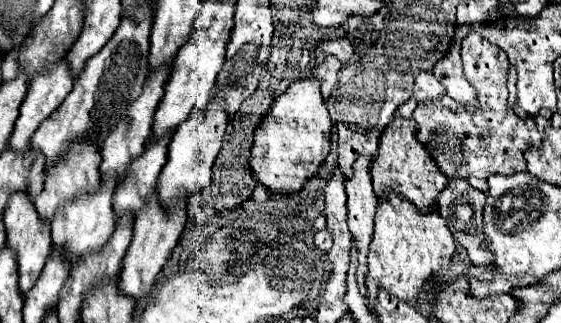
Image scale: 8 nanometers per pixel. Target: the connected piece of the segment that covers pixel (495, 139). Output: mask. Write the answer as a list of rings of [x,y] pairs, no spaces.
[[[471,32],[461,46],[465,76],[475,84],[479,100],[475,104],[459,104],[449,96],[441,96],[439,100],[419,102],[413,120],[419,126],[419,142],[449,180],[467,180],[473,188],[487,192],[487,178],[491,174],[515,174],[527,168],[523,152],[527,152],[531,144],[541,144],[541,134],[533,118],[521,119],[507,108],[507,54],[475,32]]]

